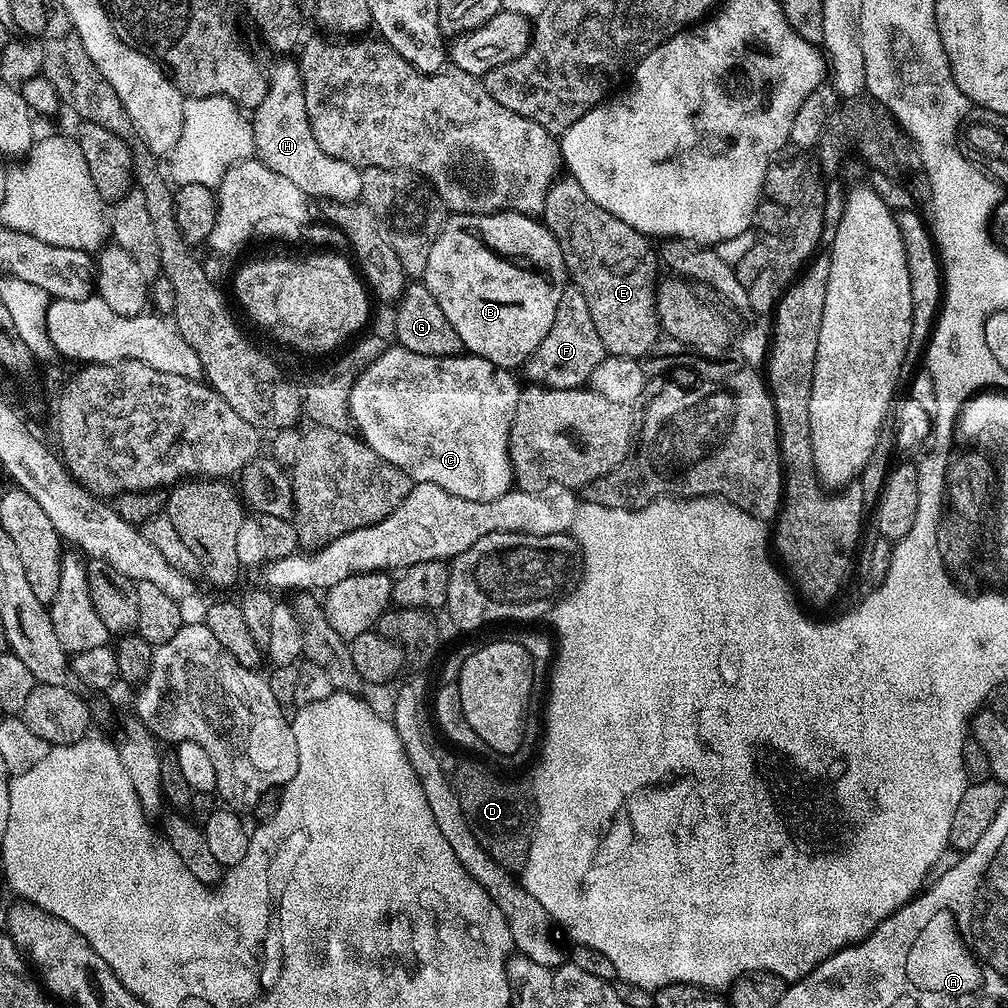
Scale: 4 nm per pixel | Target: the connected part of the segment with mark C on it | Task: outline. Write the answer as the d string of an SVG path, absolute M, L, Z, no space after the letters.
M389 346L376 360L363 369L351 382L352 389L346 392L348 397L348 416L361 440L378 454L378 458L386 458L394 466L398 466L413 481L421 484L442 486L450 494L460 496L463 500L479 502L479 500L496 500L508 492L512 484L512 460L508 457L508 439L514 436L516 407L520 401L521 385L516 385L514 377L508 373L507 367L490 362L481 356L461 354L458 356L427 356L411 352L399 346Z

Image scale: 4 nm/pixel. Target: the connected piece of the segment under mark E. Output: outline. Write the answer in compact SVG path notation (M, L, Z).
M561 175L561 180L553 179L544 194L542 222L554 234L564 255L564 267L567 275L574 279L575 287L582 290L590 308L590 318L594 318L594 326L598 330L598 338L604 344L605 353L613 356L630 356L640 358L647 354L658 343L658 321L654 303L654 281L658 256L651 248L649 237L643 236L638 230L626 226L614 214L602 210L578 186L578 182L571 176Z

